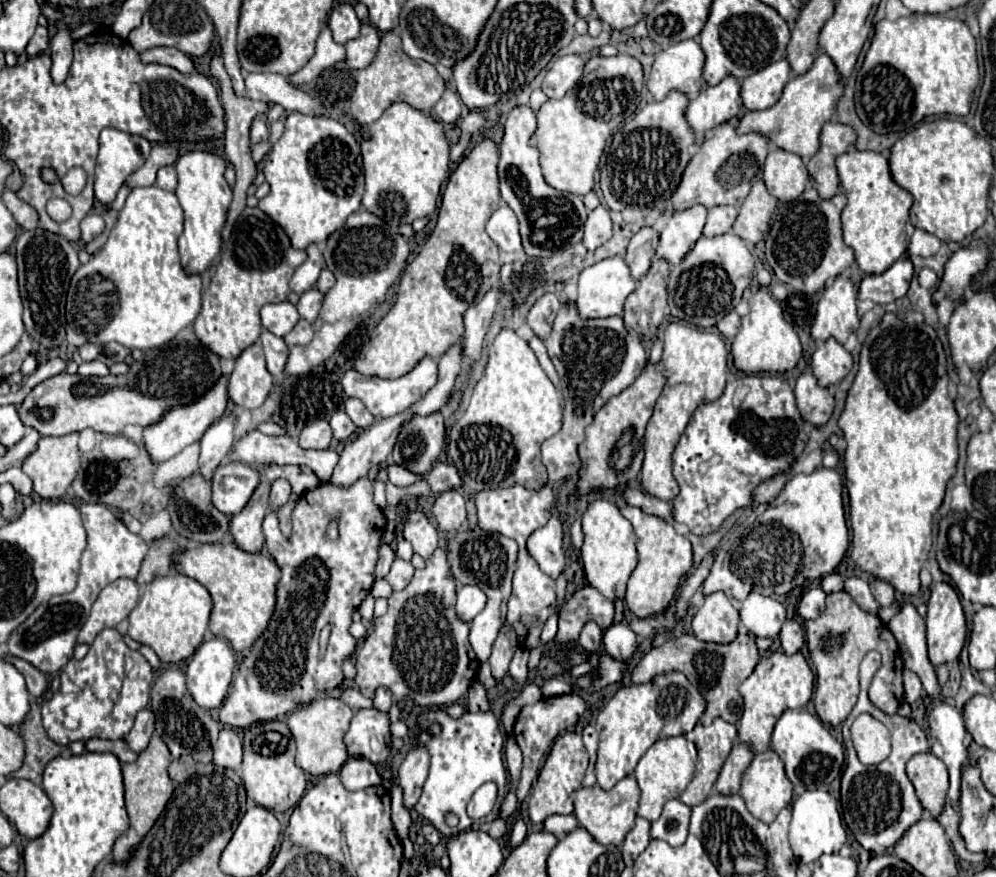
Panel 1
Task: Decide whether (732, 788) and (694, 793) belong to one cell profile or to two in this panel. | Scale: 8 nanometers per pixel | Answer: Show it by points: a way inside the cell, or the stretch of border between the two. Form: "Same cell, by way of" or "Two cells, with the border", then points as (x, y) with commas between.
Two cells, with the border (714, 792), (714, 785), (719, 772), (723, 764), (725, 764), (725, 760), (729, 757), (735, 742), (738, 741)

